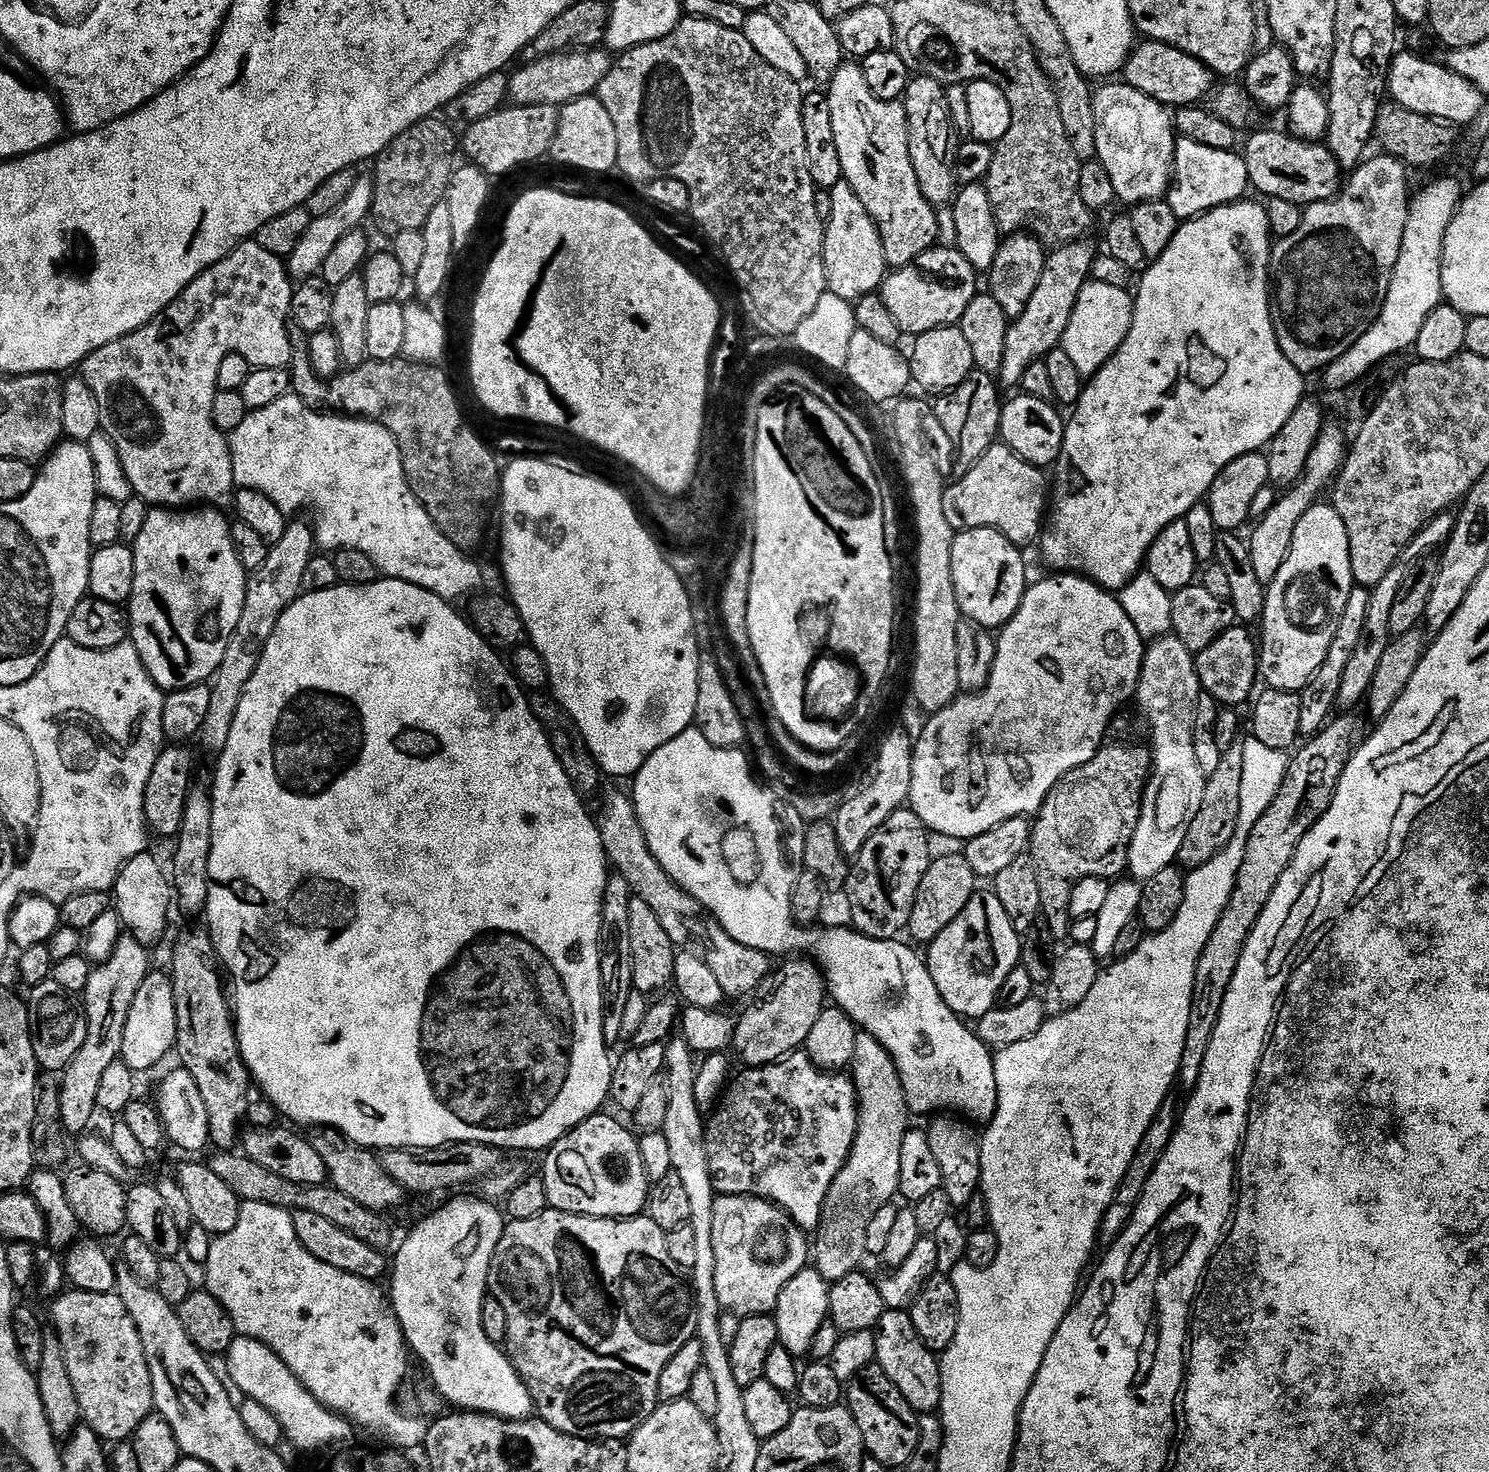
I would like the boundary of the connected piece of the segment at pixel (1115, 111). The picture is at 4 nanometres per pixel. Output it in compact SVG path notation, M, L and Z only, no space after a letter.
M1108 82L1105 88L1097 87L1094 92L1094 110L1096 111L1096 155L1110 173L1114 182L1114 194L1117 201L1125 200L1128 206L1145 204L1151 200L1165 199L1168 186L1172 182L1172 167L1176 157L1178 133L1174 127L1174 116L1165 105L1152 97L1134 90L1123 82Z

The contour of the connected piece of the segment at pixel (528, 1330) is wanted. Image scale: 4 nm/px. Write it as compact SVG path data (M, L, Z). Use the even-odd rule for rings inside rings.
M549 1210L538 1214L538 1218L513 1220L505 1223L504 1233L496 1247L496 1253L488 1275L488 1291L506 1309L506 1319L510 1326L506 1341L506 1355L512 1361L520 1380L530 1390L534 1412L554 1430L562 1430L571 1436L581 1436L583 1440L621 1442L631 1438L644 1425L646 1418L654 1414L661 1403L658 1394L658 1378L666 1370L666 1362L686 1346L696 1336L696 1302L685 1273L670 1258L666 1247L667 1232L654 1223L647 1214L627 1216L625 1220L607 1220L604 1216L579 1216L569 1212Z

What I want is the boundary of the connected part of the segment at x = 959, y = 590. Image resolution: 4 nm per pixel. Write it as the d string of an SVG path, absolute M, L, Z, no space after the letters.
M964 528L952 537L952 577L956 601L963 619L978 622L978 626L989 630L999 630L1009 624L1020 609L1020 603L1029 587L1028 572L1024 569L1024 556L1021 549L1010 538L1006 538L993 528Z

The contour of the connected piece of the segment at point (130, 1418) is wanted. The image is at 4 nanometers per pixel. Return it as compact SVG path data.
M77 1291L74 1296L68 1295L61 1294L51 1301L50 1324L56 1327L55 1335L64 1347L81 1417L105 1442L131 1441L138 1426L153 1415L156 1407L152 1375L138 1326L115 1291Z

